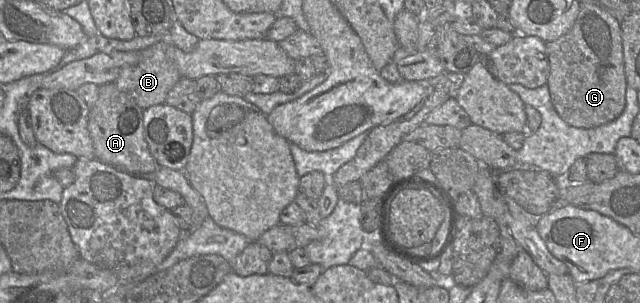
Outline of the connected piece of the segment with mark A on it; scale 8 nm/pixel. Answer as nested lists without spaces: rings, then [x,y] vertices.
[[[114,83],[99,87],[98,99],[89,110],[88,131],[95,159],[132,175],[154,174],[158,169],[143,135],[143,109]]]

